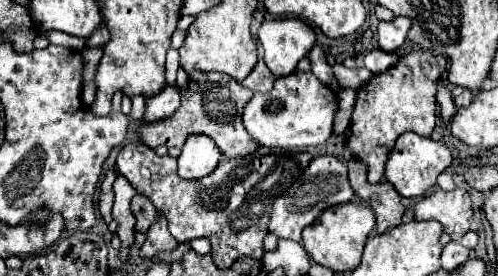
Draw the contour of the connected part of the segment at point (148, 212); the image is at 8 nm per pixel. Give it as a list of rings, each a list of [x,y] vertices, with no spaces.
[[[135,195],[131,199],[131,207],[135,211],[135,245],[141,247],[145,241],[145,233],[153,223],[159,221],[159,211],[153,207],[153,203],[145,195]]]

